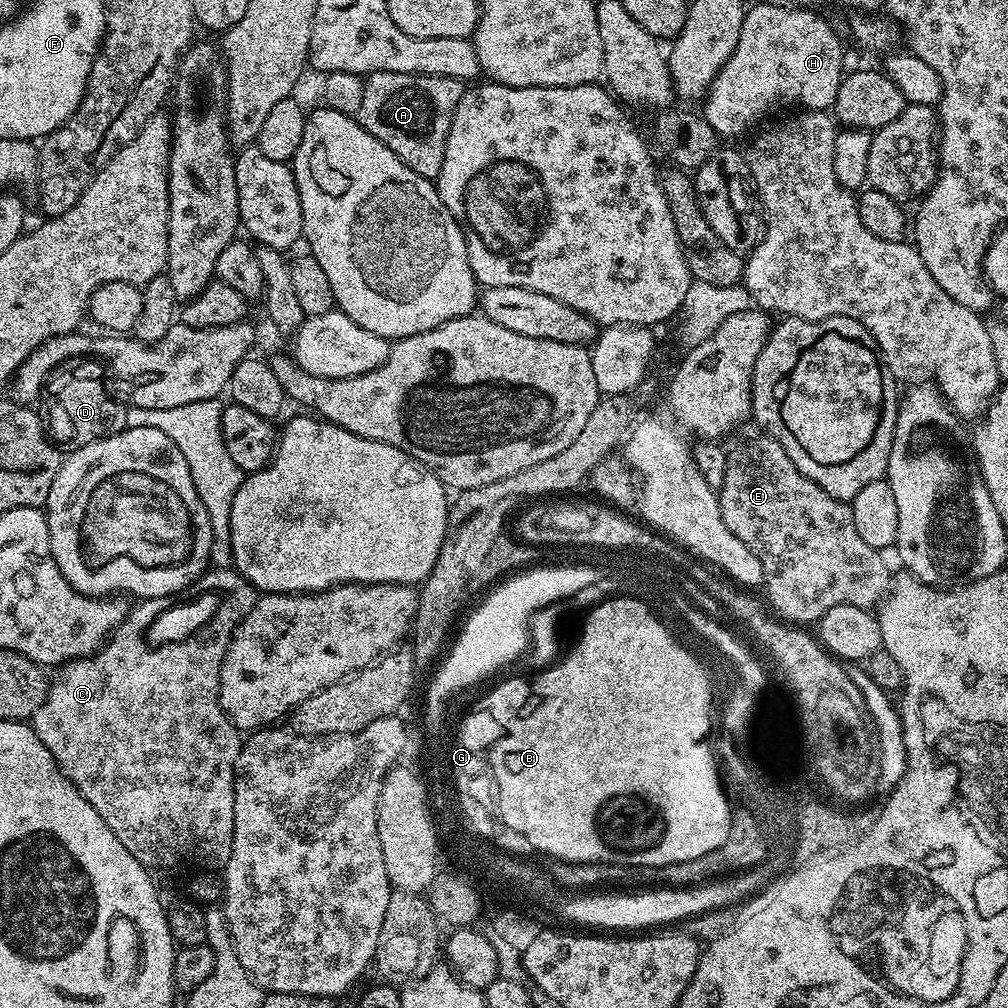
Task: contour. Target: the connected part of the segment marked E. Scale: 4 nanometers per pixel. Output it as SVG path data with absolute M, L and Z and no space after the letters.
M767 434L737 446L727 453L726 478L718 489L722 522L762 562L764 571L763 591L768 591L767 603L777 617L796 626L815 625L830 610L830 606L862 606L875 609L887 597L894 576L888 573L881 549L866 546L854 526L851 507L845 501L830 498L822 486L806 478L790 462L790 454L778 446Z

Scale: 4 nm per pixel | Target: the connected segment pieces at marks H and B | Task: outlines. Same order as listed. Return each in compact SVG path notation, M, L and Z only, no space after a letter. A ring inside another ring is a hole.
M756 4L753 8L751 5L744 14L738 46L734 46L734 54L730 54L726 66L722 66L714 78L702 104L702 115L721 138L728 138L740 136L747 128L754 127L760 116L766 115L771 108L791 109L799 105L804 110L831 109L836 103L843 64L844 52L840 49L840 40L818 13L807 12L804 8L787 8L784 4Z
M613 595L600 603L596 604L584 617L584 629L580 632L580 637L576 640L576 645L563 653L562 658L557 659L555 663L549 664L548 667L540 669L530 676L516 676L513 680L504 680L497 686L493 692L488 692L486 699L492 703L492 713L500 716L500 720L504 724L514 726L514 730L508 735L508 741L504 743L504 748L496 748L494 750L494 770L496 776L500 776L500 793L502 794L502 822L505 829L509 833L517 832L526 843L532 848L537 848L540 852L545 852L545 857L553 860L568 860L570 864L574 863L612 863L612 864L628 864L630 866L664 866L666 863L686 862L688 859L698 858L699 855L706 854L707 851L714 850L716 846L721 846L726 840L728 831L728 811L725 807L723 797L718 794L715 789L716 776L710 770L710 762L708 760L708 752L713 747L709 743L709 737L705 734L704 728L708 728L708 703L714 699L712 693L712 684L708 681L705 665L698 663L696 658L684 656L684 652L680 652L680 648L676 648L676 644L672 644L672 640L668 640L668 636L664 636L664 632L660 632L660 624L656 624L656 620L652 620L653 609L649 607L643 599L631 595ZM560 707L560 716L552 716L552 708ZM564 720L573 720L573 724L569 728L564 728Z

